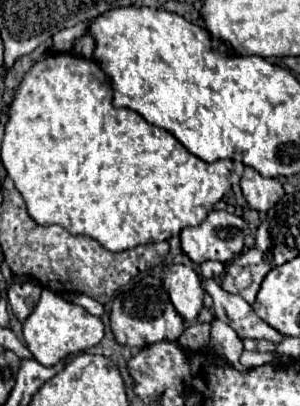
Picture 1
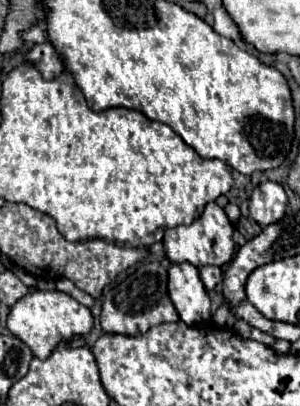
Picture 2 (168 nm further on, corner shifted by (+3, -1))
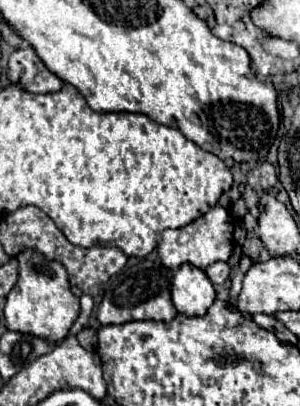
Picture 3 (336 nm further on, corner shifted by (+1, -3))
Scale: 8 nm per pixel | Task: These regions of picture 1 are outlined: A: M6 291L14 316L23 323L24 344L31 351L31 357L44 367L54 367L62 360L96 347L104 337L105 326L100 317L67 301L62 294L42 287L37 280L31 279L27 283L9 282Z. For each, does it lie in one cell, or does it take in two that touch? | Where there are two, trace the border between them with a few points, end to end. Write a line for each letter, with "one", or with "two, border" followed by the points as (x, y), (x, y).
A: two, border (44, 288), (40, 292), (33, 308), (21, 321)

